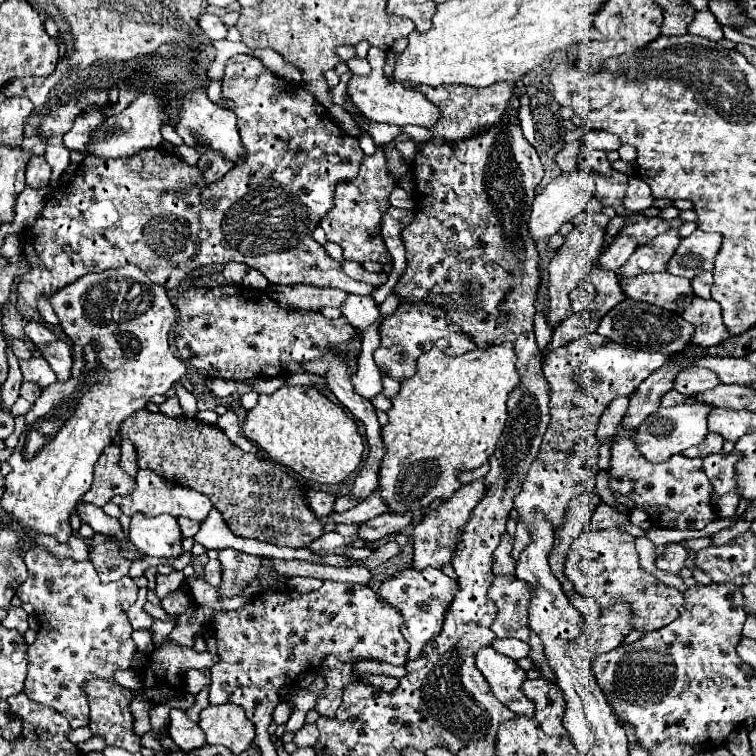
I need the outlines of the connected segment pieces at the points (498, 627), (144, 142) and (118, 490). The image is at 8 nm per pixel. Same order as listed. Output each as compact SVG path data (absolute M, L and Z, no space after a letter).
M515 575L513 577L495 577L491 589L489 589L489 597L495 601L497 605L497 619L493 621L491 629L493 633L499 637L499 639L521 639L525 641L531 649L529 649L529 659L535 663L539 675L543 679L549 679L549 681L555 681L555 675L551 673L551 667L547 667L547 657L543 653L543 645L539 643L537 639L537 633L531 631L529 627L529 615L527 615L527 609L529 609L529 601L531 601L531 585L527 585L527 581L519 581Z
M145 93L139 95L125 111L121 111L115 117L109 117L99 125L99 129L91 131L91 141L87 143L87 149L83 153L71 151L71 165L77 165L83 161L83 157L95 155L99 159L119 159L119 157L133 157L135 153L151 147L159 147L163 137L161 137L161 123L165 123L165 113L161 107L161 101L157 99L155 93Z
M109 445L99 457L99 463L95 465L93 485L81 501L103 507L115 495L127 495L135 489L135 481L127 473L123 473L117 463L119 463L119 447Z

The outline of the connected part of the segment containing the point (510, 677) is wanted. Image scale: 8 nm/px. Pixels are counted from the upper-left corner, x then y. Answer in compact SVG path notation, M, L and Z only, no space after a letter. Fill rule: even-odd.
M493 647L477 651L477 667L491 685L493 695L517 715L531 715L533 703L521 693L521 683L527 679L517 663Z

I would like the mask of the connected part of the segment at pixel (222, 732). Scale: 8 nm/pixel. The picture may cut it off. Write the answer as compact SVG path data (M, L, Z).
M233 703L203 709L199 727L205 731L207 743L223 745L231 753L243 753L255 737L255 725L245 717L243 709Z

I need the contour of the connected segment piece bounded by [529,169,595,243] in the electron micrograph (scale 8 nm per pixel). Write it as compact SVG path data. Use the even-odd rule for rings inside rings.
M577 169L577 171L571 171L569 175L559 175L557 179L553 179L533 201L533 207L531 207L533 211L529 215L529 237L537 243L541 239L549 239L555 233L559 233L563 223L573 221L579 213L585 211L593 193L595 193L595 183L583 169Z

